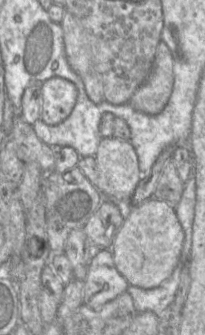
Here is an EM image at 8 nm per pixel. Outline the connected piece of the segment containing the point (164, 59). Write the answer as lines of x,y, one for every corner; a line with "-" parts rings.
161,40
156,48
153,68
146,81
130,98
130,105
137,111
156,115
165,108
173,89
173,57

